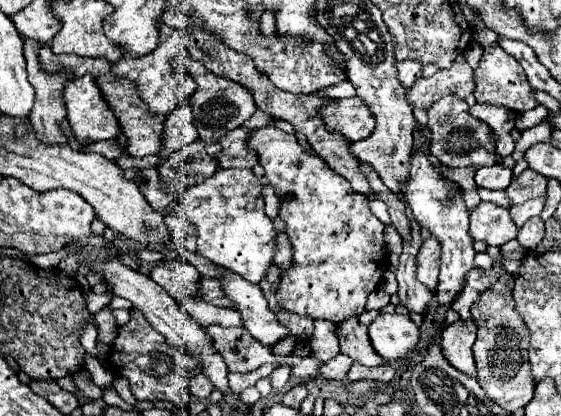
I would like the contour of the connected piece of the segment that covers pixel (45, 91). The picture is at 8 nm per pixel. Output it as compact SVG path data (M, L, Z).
M32 40L24 42L24 56L26 56L26 62L28 62L28 80L36 90L36 104L34 104L34 110L30 114L30 124L36 132L36 138L42 144L68 144L68 138L62 132L62 122L66 120L66 108L64 108L64 102L62 102L62 90L64 90L66 76L64 76L64 72L48 74L40 68L38 52L36 52L40 46L42 46L40 42L36 42L36 44Z

